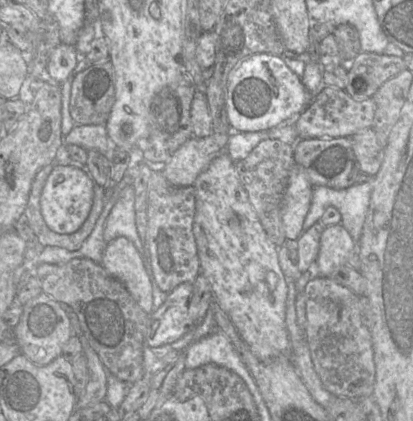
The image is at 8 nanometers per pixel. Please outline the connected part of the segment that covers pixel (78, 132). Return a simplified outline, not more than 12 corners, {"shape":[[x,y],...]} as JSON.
{"shape":[[75,125],[63,145],[98,151],[110,161],[115,148],[105,125]]}

